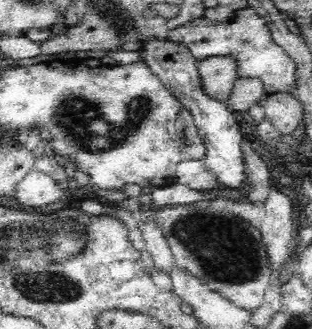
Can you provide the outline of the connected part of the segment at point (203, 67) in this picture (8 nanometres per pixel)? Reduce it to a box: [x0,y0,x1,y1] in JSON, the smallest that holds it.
[197,59,235,102]

